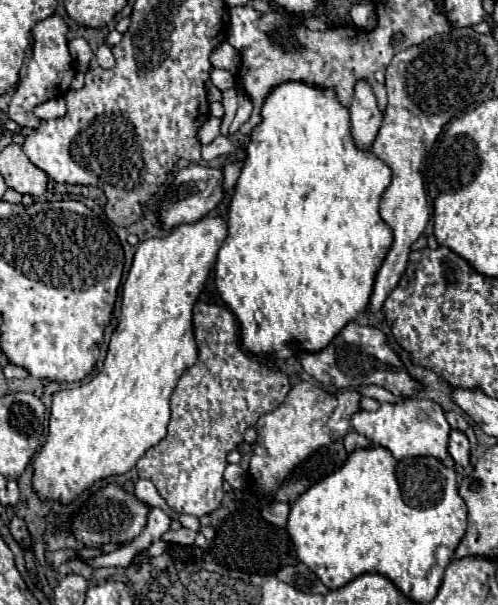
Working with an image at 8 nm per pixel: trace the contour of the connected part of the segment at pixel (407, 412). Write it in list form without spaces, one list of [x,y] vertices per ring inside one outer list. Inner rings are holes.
[[[404,397],[398,403],[382,403],[376,411],[358,411],[350,417],[352,427],[368,437],[374,445],[386,447],[392,457],[412,457],[412,455],[432,455],[436,459],[448,457],[448,433],[450,425],[444,417],[444,411],[438,403],[430,399],[412,399]]]

